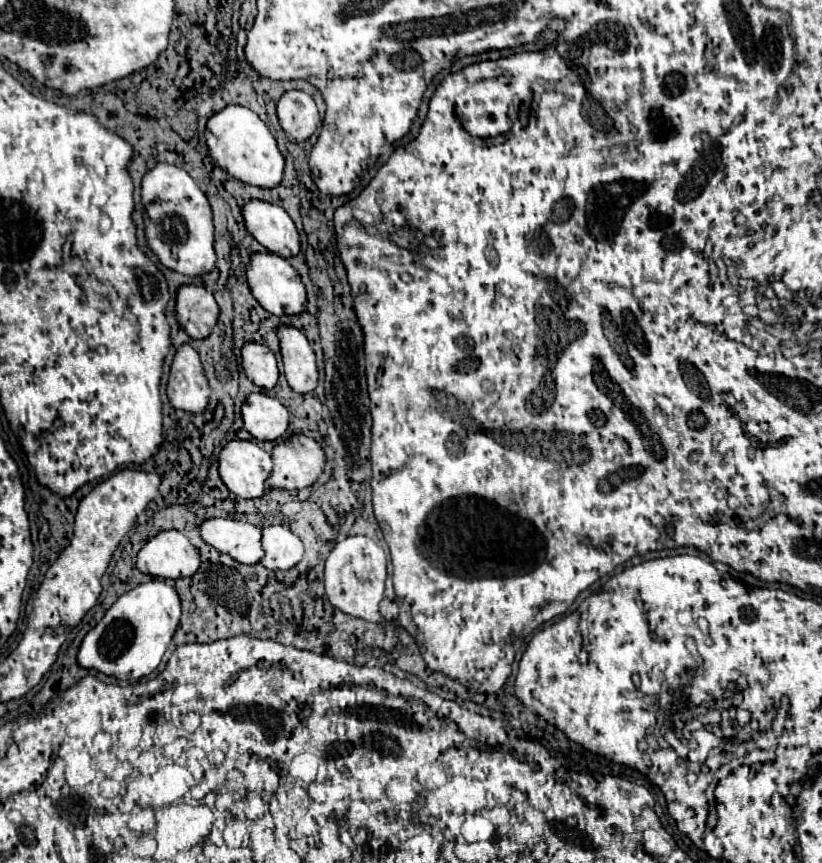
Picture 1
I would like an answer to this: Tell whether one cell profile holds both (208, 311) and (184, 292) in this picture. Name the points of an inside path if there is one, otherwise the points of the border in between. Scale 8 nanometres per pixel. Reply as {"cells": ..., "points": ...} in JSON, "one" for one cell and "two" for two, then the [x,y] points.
{"cells":"one","points":[[194,307]]}

